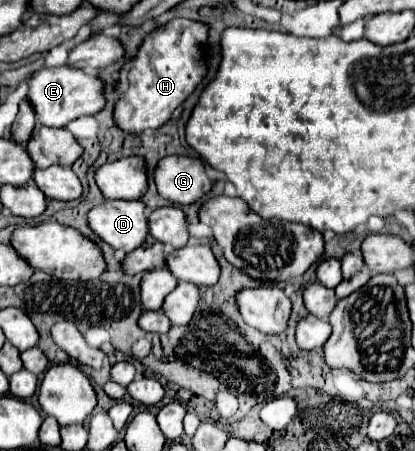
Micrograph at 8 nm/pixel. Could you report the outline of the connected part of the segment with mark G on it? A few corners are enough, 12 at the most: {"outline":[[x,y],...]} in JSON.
{"outline":[[163,157],[159,195],[191,205],[213,189],[199,157]]}

